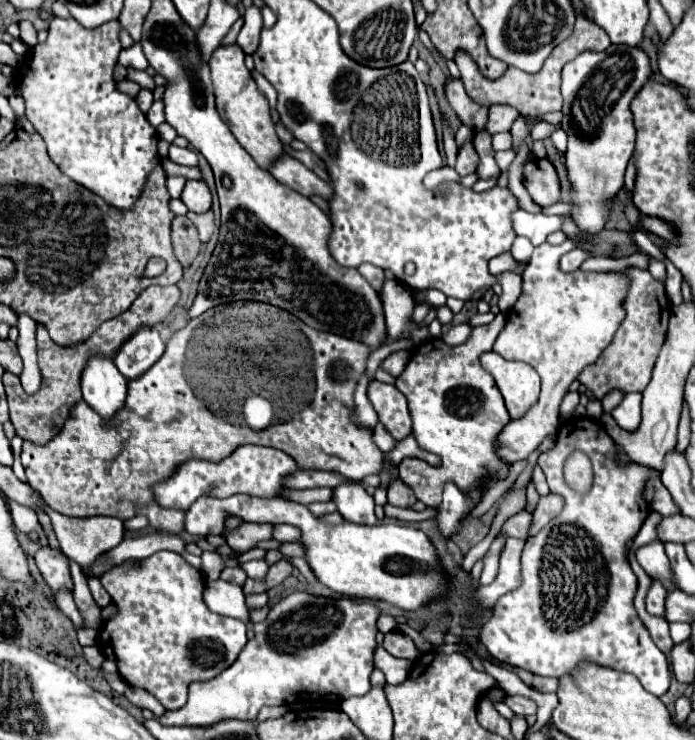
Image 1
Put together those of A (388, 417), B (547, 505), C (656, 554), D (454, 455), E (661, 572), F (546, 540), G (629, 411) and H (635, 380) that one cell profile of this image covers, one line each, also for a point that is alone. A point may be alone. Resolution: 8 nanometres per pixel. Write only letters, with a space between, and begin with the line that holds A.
A
B
C E
D
F
G
H

